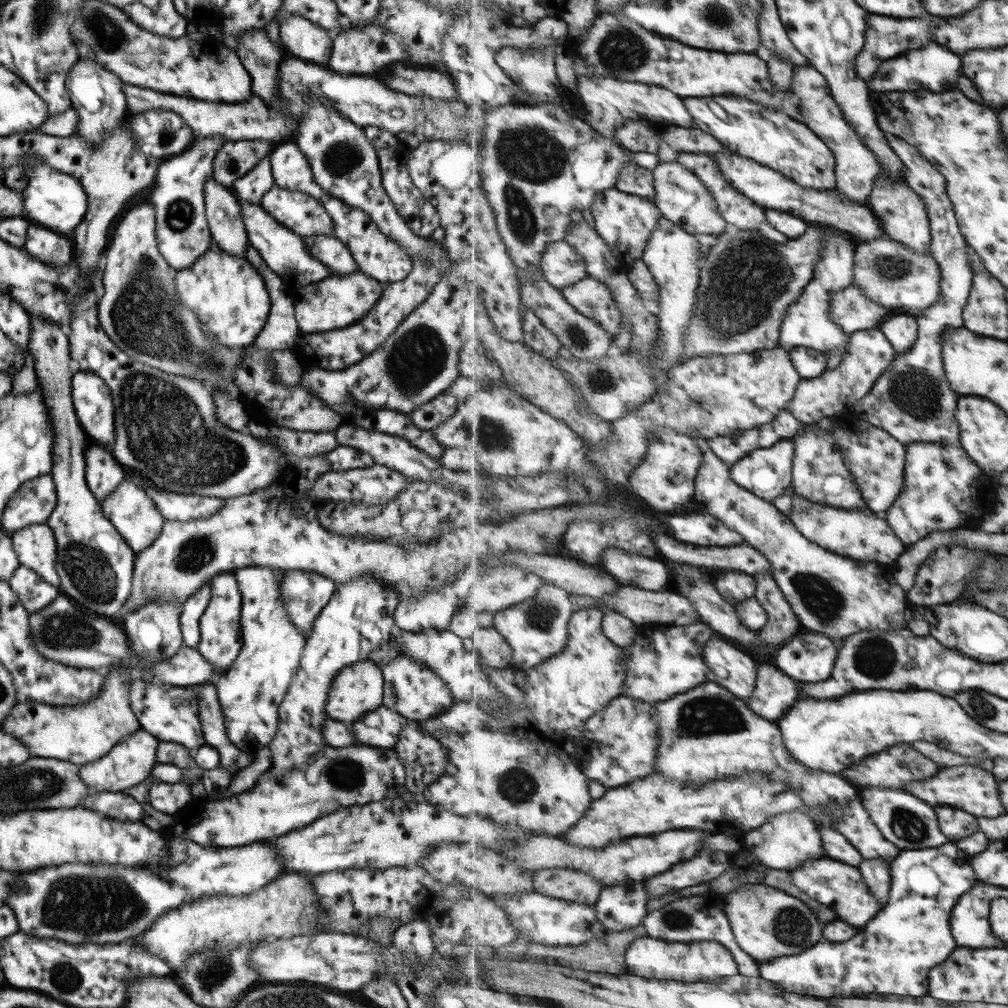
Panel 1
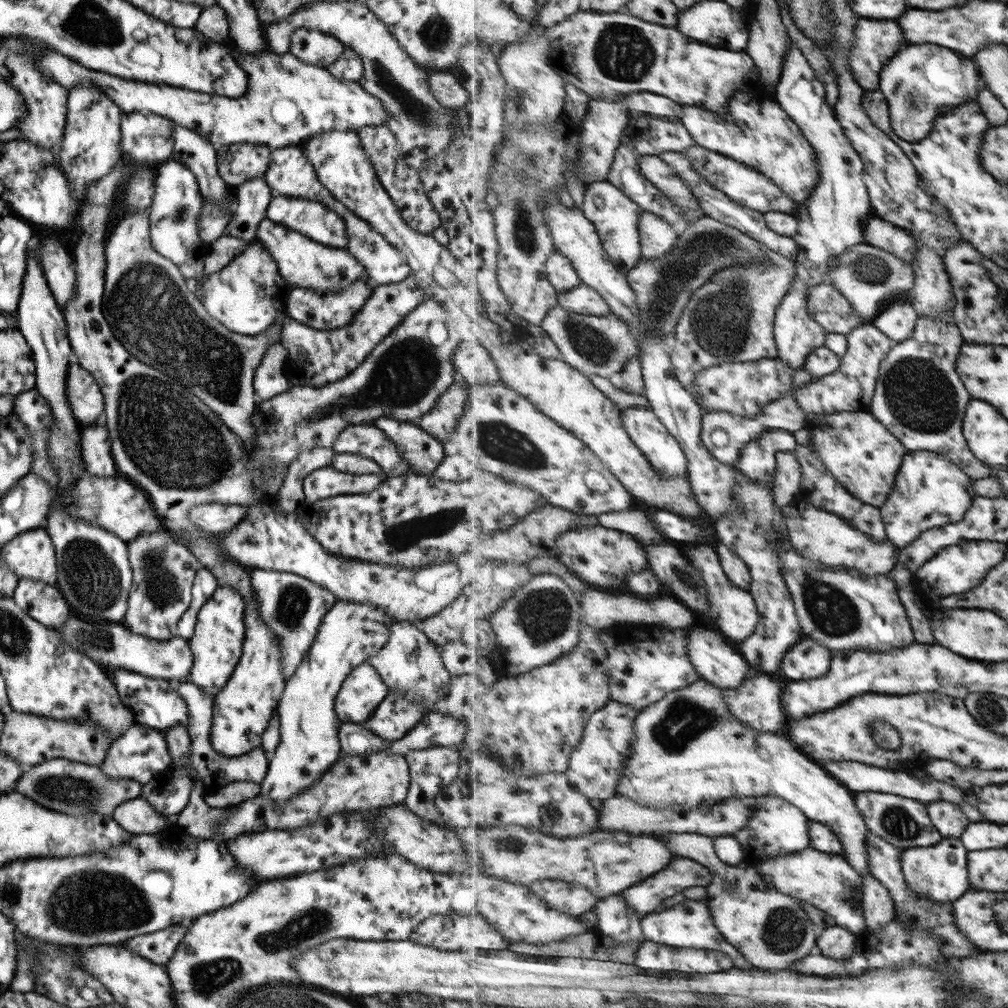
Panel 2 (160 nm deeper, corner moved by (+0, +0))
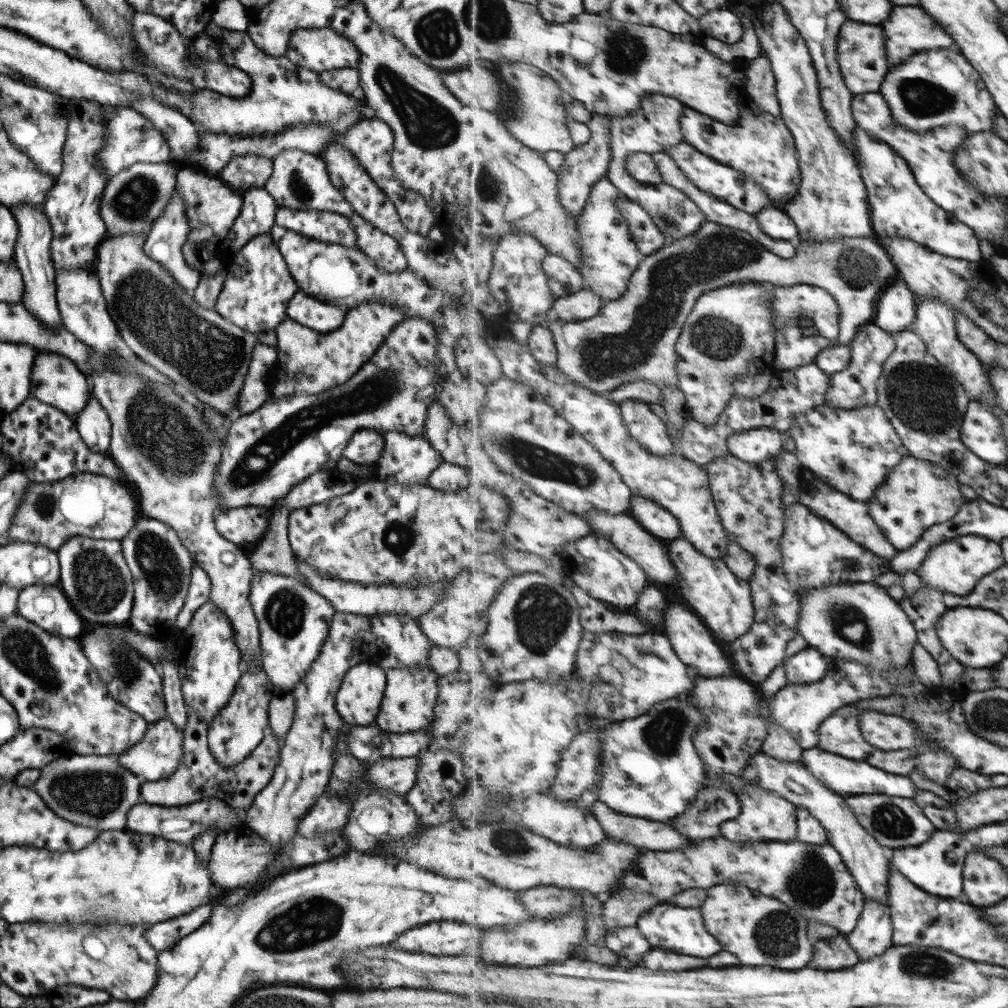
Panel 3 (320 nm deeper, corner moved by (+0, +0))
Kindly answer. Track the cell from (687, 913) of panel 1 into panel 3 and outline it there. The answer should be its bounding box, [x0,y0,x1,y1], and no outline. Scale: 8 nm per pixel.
[637,904,724,958]

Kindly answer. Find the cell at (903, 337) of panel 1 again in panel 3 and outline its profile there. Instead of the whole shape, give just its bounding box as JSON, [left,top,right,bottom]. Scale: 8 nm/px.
[875,277,918,333]

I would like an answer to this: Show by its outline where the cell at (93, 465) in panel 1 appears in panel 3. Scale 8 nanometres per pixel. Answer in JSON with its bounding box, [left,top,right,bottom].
[72,395,110,455]

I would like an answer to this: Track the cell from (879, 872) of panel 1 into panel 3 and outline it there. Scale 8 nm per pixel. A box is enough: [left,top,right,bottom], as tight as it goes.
[846,899,895,962]

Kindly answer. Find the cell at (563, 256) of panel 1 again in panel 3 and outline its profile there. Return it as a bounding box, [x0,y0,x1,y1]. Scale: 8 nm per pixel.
[544,254,584,298]

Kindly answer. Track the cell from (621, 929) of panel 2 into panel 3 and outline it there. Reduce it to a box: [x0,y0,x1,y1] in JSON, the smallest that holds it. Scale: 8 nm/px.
[604,926,652,962]

